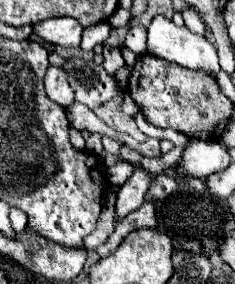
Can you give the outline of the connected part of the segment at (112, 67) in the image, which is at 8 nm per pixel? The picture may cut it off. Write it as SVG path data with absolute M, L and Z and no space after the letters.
M103 44L103 68L109 72L109 74L115 74L121 66L125 66L125 60L121 56L121 50L119 48L113 48L109 44Z

